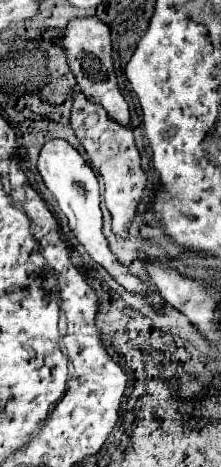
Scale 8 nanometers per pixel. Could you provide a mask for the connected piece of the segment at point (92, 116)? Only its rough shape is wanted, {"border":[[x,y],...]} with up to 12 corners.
{"border":[[77,87],[71,127],[103,177],[113,229],[147,183],[133,131]]}

